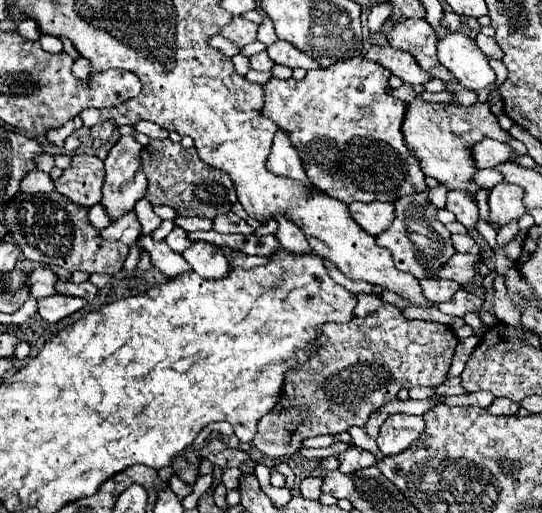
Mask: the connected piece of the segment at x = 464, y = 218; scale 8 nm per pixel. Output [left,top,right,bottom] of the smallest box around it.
[446,190,478,228]

